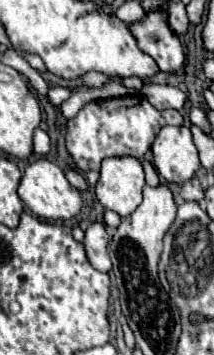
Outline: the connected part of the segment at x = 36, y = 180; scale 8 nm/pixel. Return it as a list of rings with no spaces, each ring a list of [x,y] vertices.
[[[41,157],[33,163],[27,165],[19,189],[17,189],[21,201],[29,207],[31,213],[35,213],[41,219],[49,219],[49,221],[59,221],[59,219],[69,219],[73,215],[79,213],[81,209],[81,195],[79,191],[65,179],[63,169],[59,165],[55,165],[53,161]]]

